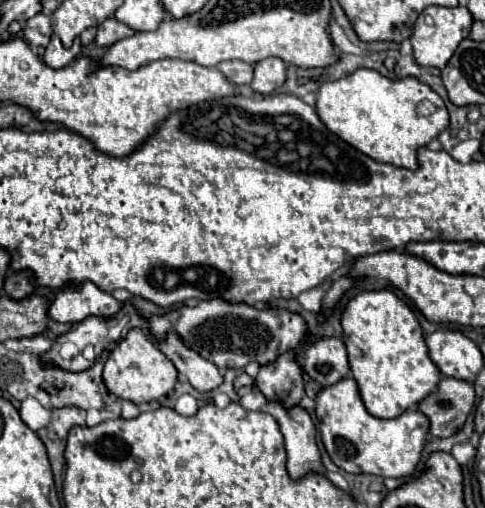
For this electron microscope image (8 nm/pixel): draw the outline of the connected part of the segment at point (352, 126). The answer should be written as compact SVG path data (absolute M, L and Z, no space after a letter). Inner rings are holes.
M358 68L354 74L334 80L334 82L324 82L316 92L316 114L324 122L324 126L328 126L328 130L332 130L338 138L344 138L344 142L348 142L362 154L368 154L372 160L386 162L400 168L410 168L410 170L416 170L418 166L416 150L426 146L432 138L436 138L448 126L448 112L446 112L444 102L426 84L418 82L416 78L388 80L376 70L368 70L368 68ZM416 100L430 100L436 106L436 110L426 118L418 118L414 114Z

